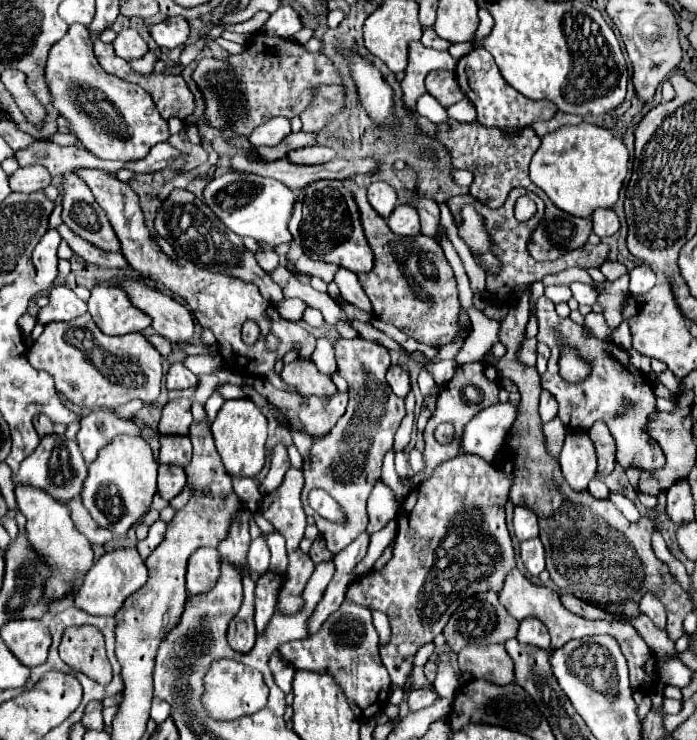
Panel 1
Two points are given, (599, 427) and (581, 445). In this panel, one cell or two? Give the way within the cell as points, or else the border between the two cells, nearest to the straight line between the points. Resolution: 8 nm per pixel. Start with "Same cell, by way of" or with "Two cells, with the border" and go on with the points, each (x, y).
Two cells, with the border (587, 431), (587, 434), (589, 434), (589, 438), (591, 439), (596, 454), (596, 477)

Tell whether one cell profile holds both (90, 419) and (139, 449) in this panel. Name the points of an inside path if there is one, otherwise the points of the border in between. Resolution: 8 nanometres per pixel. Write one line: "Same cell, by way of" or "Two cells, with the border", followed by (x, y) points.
Two cells, with the border (88, 465), (92, 464), (98, 458), (100, 451), (103, 448), (105, 448), (107, 444), (110, 444), (116, 437), (119, 437), (120, 435), (142, 437)

